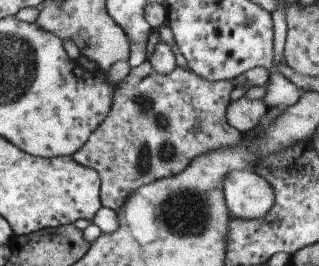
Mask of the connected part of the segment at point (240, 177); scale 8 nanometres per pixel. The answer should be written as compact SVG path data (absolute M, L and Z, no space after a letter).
M249 170L236 171L224 178L224 197L230 215L240 220L266 218L276 200L270 182Z

